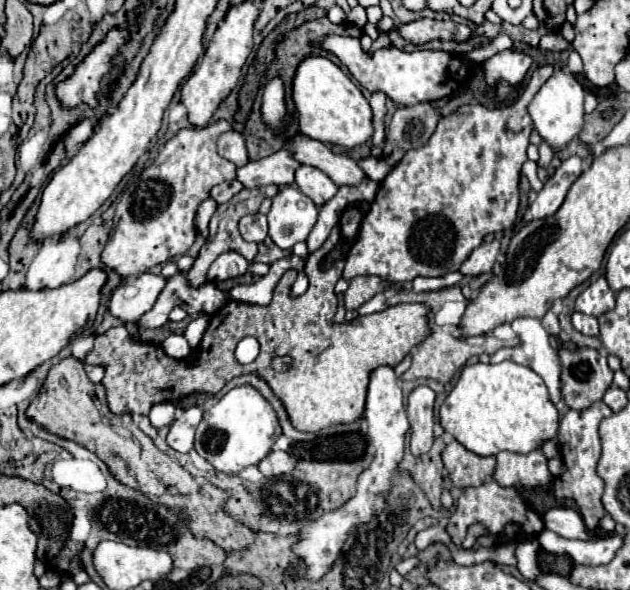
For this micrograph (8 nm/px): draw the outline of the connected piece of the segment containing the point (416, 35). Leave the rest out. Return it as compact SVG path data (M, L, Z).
M416 19L412 23L404 23L398 27L398 33L412 43L426 43L432 39L444 41L464 41L472 35L468 25L460 25L454 21L438 21L438 19Z

